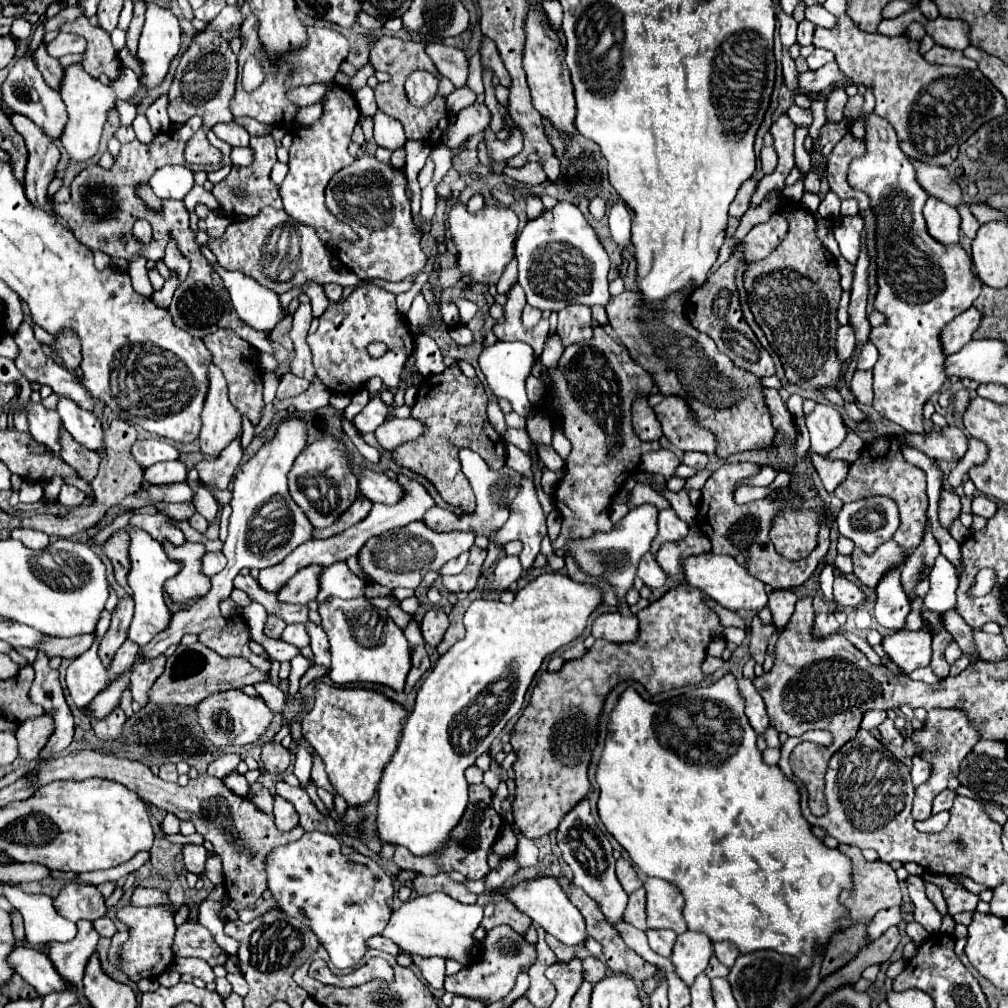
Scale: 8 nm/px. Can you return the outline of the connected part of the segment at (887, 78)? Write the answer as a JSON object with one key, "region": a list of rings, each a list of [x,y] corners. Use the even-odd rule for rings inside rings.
{"region":[[[842,15],[834,29],[816,27],[814,47],[832,51],[848,81],[872,89],[876,97],[874,113],[894,127],[900,149],[910,159],[946,167],[958,155],[958,147],[982,123],[1006,111],[1002,93],[978,69],[968,71],[926,63],[918,51],[918,41],[906,35],[888,37],[860,31],[848,15]]]}

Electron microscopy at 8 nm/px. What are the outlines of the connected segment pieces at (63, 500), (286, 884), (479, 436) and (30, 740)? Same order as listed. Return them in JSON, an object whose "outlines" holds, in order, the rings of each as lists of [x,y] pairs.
{"outlines":[[[[64,483],[58,499],[60,499],[60,505],[72,509],[72,507],[80,507],[80,505],[84,503],[86,495],[84,495],[80,489],[76,489],[74,485],[66,485],[66,483]]],[[[310,831],[294,843],[276,847],[266,861],[266,871],[268,889],[278,907],[286,915],[306,923],[318,935],[330,961],[340,969],[364,957],[368,939],[380,935],[392,915],[392,879],[374,859],[360,853],[344,855],[334,835]]],[[[458,365],[448,367],[444,373],[428,375],[420,383],[416,403],[412,407],[412,417],[426,423],[426,435],[396,447],[392,453],[402,467],[424,475],[438,489],[446,503],[460,507],[464,513],[474,511],[474,493],[466,475],[458,467],[458,451],[472,449],[480,453],[480,457],[494,470],[501,469],[506,463],[506,443],[490,425],[486,407],[488,395],[484,385],[478,377],[466,377]]],[[[44,713],[42,717],[36,717],[36,719],[24,721],[16,733],[20,757],[26,761],[38,759],[38,753],[46,745],[52,729],[54,729],[54,723],[52,723],[48,713]]]]}

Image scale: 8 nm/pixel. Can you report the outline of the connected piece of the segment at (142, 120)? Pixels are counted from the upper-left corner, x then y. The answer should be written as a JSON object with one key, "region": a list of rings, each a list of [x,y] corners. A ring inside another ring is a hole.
{"region":[[[140,111],[132,123],[132,129],[136,133],[136,139],[142,141],[142,143],[150,143],[152,141],[152,129],[150,129],[150,123],[148,123],[148,117]]]}

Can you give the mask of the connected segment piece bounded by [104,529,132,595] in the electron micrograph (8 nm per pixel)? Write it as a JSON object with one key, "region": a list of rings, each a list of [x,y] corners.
{"region":[[[116,531],[106,543],[104,543],[104,551],[108,555],[108,559],[114,565],[114,575],[116,581],[124,587],[124,591],[128,595],[132,595],[130,585],[126,583],[126,575],[130,573],[130,557],[128,557],[128,545],[130,545],[130,537],[126,535],[126,531]]]}

